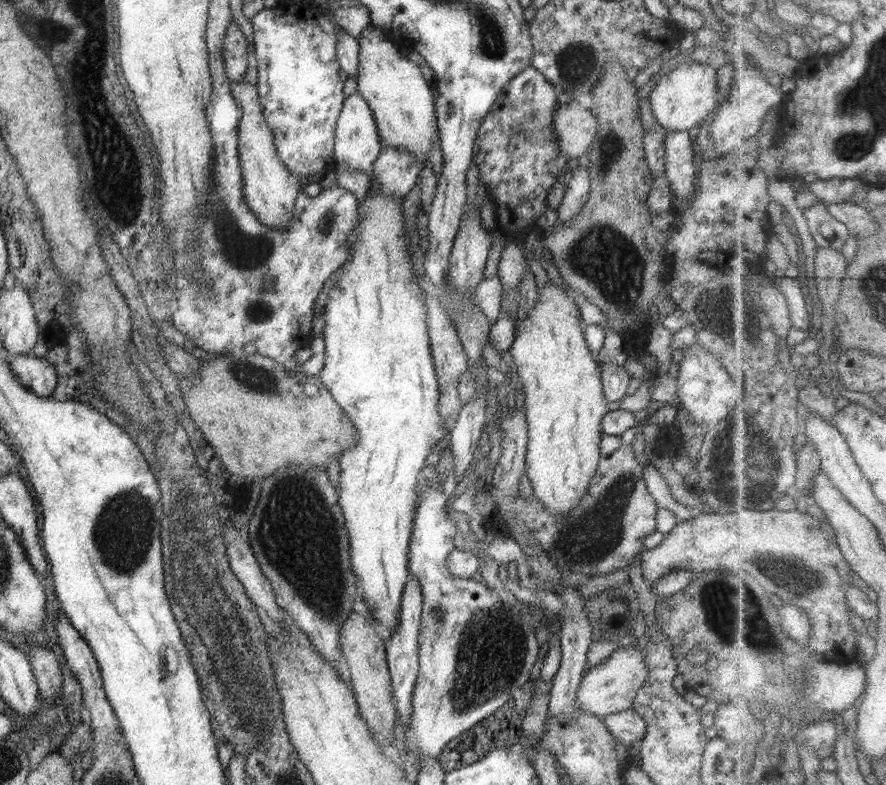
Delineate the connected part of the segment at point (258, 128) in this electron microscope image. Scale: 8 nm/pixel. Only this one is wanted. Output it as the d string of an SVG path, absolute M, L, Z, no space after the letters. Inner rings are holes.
M245 79L233 82L231 91L243 112L240 124L238 124L238 150L245 200L250 211L256 215L256 219L266 227L289 227L296 197L302 188L300 180L278 156L272 129L268 126L262 112L257 86Z

